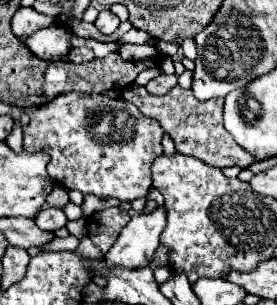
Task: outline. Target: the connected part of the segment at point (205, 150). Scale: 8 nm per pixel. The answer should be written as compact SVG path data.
M136 84L124 88L122 98L126 102L132 102L134 106L138 106L138 110L144 116L158 120L160 126L172 136L176 150L182 154L196 156L218 168L226 168L226 166L246 168L248 164L254 162L252 156L248 156L248 152L244 152L244 148L240 148L236 144L236 140L232 140L232 134L224 128L224 122L222 122L224 98L212 98L212 100L200 102L200 100L196 100L194 92L184 90L180 86L172 88L172 92L168 92L164 96L152 96L146 92L144 86L136 86Z

